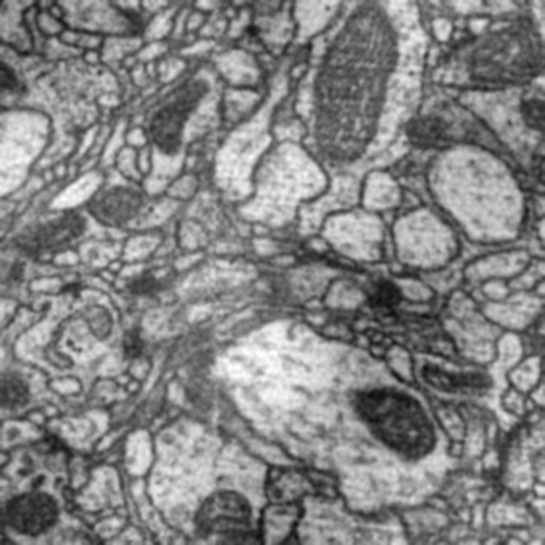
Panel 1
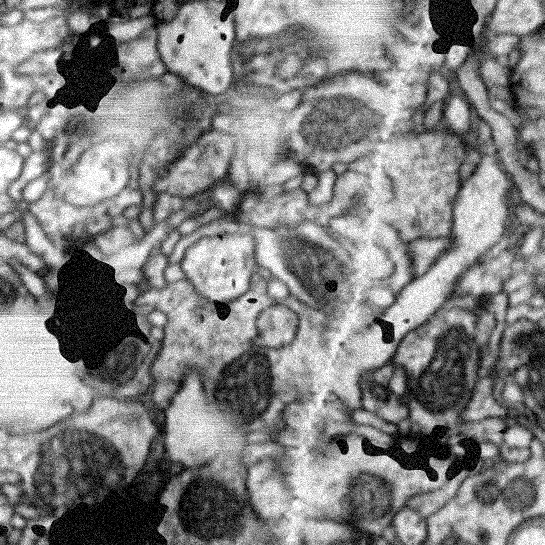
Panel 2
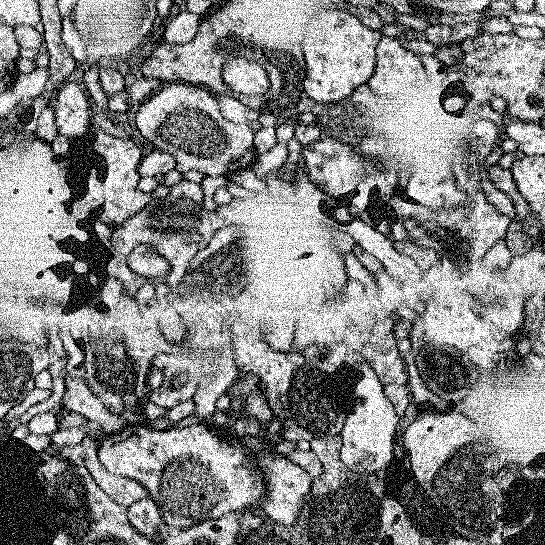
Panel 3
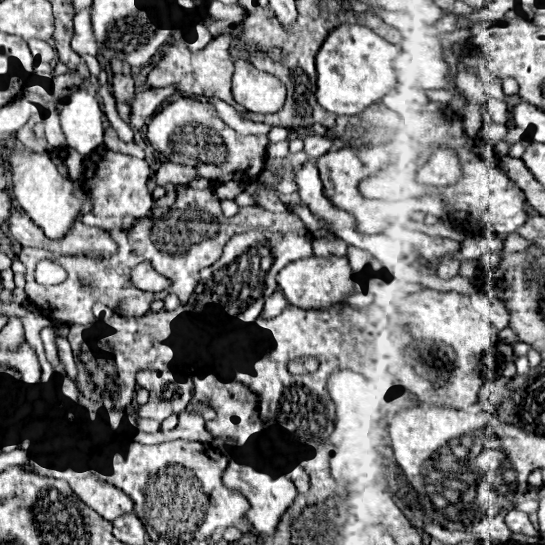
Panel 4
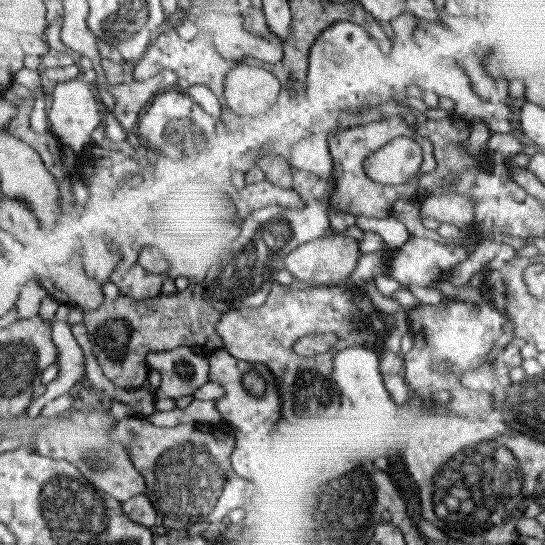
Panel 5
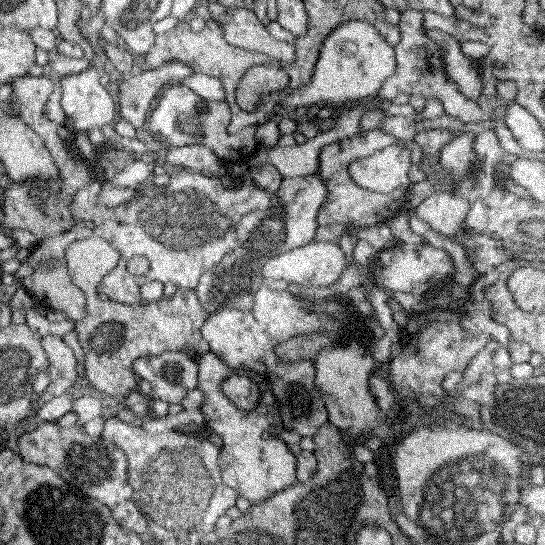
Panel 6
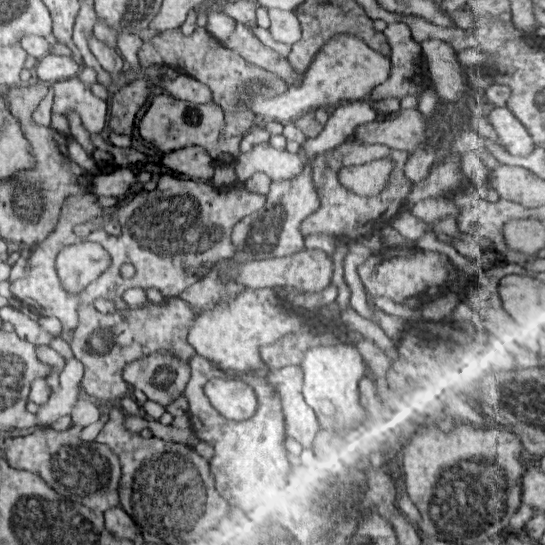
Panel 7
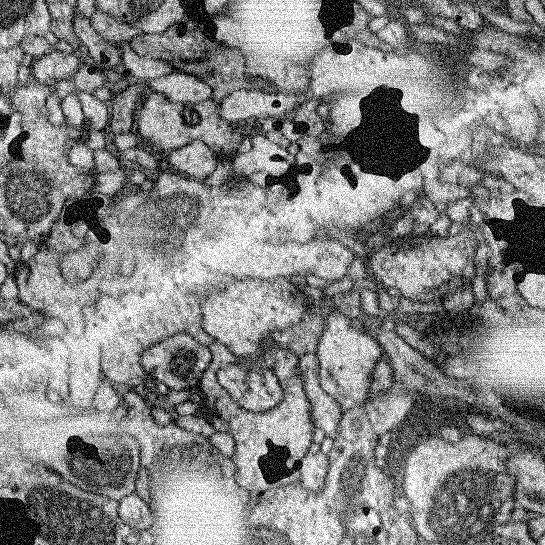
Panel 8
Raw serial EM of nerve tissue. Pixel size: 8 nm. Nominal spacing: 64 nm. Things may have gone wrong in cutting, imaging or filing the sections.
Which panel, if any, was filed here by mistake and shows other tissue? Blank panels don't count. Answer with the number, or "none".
1

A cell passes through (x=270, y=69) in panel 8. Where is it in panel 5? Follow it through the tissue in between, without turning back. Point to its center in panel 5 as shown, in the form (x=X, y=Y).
(x=232, y=42)

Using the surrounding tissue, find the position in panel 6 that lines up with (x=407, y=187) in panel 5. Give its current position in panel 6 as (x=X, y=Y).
(x=396, y=193)

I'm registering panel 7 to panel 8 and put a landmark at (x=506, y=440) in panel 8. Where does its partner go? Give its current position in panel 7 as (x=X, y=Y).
(x=506, y=439)

